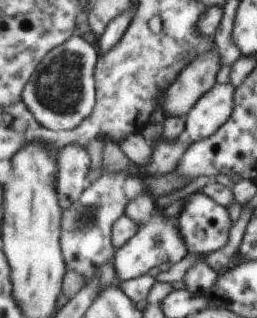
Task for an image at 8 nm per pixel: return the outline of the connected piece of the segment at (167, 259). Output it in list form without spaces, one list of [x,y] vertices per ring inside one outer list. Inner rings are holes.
[[[158,205],[154,219],[148,225],[143,226],[139,234],[126,246],[117,249],[116,265],[118,265],[121,282],[146,275],[158,265],[180,263],[182,259],[188,257],[187,239],[184,239],[183,231],[180,231],[178,220],[166,215],[166,208],[164,205]]]

